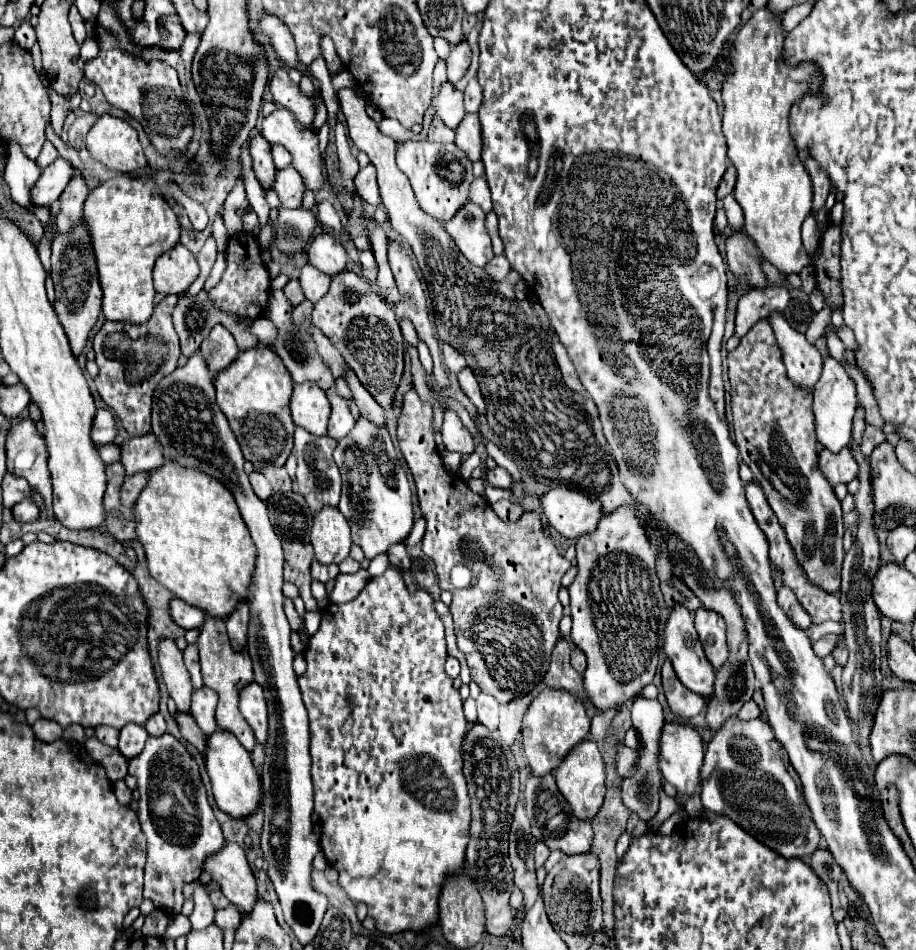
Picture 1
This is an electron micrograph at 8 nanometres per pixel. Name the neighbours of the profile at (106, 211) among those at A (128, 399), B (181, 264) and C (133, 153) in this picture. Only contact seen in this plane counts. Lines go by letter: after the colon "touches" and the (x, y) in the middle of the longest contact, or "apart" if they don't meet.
A: touches (151, 316)
B: touches (154, 265)
C: touches (132, 175)

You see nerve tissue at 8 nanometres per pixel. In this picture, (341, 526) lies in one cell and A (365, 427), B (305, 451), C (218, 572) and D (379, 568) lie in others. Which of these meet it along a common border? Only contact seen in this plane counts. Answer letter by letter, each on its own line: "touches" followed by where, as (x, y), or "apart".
A: touches (348, 522)
B: touches (324, 507)
C: apart
D: apart

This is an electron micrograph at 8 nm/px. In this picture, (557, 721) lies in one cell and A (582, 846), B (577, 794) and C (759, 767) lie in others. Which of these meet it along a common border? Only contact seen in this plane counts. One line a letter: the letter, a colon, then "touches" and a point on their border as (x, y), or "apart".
A: touches (540, 775)
B: touches (568, 753)
C: apart

